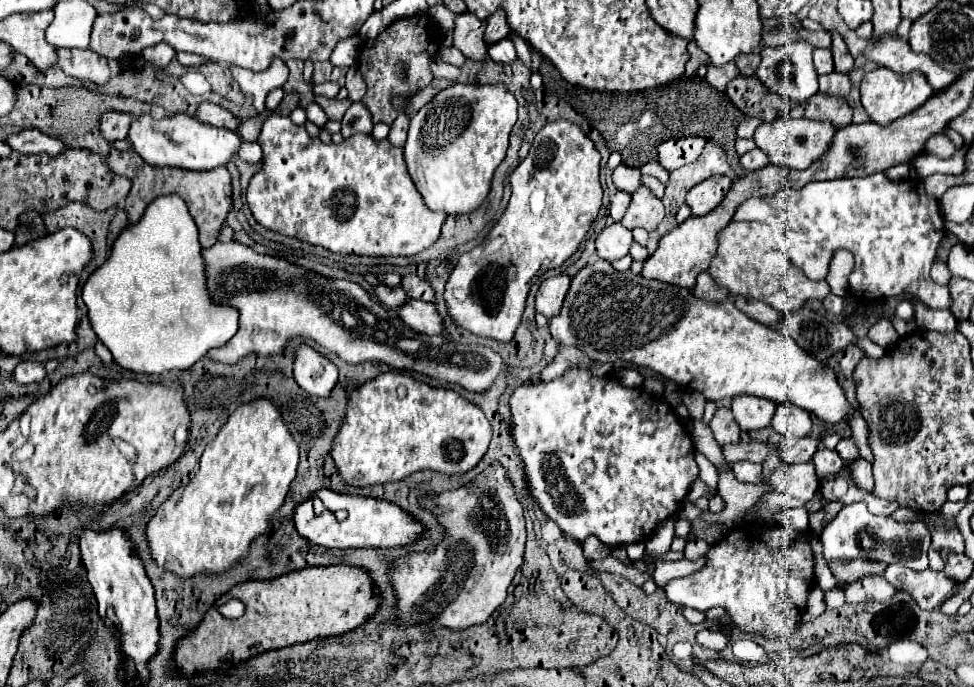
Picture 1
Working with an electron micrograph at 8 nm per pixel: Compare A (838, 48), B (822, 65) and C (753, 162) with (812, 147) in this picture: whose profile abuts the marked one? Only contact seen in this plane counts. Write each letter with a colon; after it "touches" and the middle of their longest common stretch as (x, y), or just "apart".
A: apart
B: apart
C: touches (764, 153)

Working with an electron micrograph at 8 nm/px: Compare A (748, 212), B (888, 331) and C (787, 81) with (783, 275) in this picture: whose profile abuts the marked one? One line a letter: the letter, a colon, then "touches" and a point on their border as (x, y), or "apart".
A: touches (746, 221)
B: apart
C: apart

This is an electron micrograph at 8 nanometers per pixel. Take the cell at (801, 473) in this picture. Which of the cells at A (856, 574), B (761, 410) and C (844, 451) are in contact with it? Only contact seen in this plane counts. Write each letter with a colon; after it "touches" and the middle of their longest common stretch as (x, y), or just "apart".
A: apart
B: apart
C: apart

